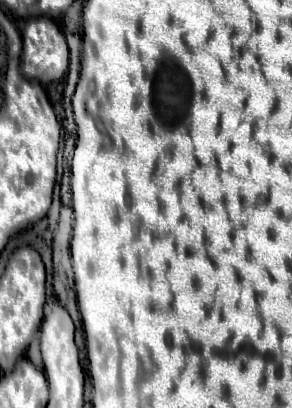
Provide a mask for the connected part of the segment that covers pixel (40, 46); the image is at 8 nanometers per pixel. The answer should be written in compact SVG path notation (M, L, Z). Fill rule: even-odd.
M46 16L28 20L24 28L24 50L20 58L20 72L24 78L42 84L44 88L56 80L62 80L68 70L68 44L60 28Z

